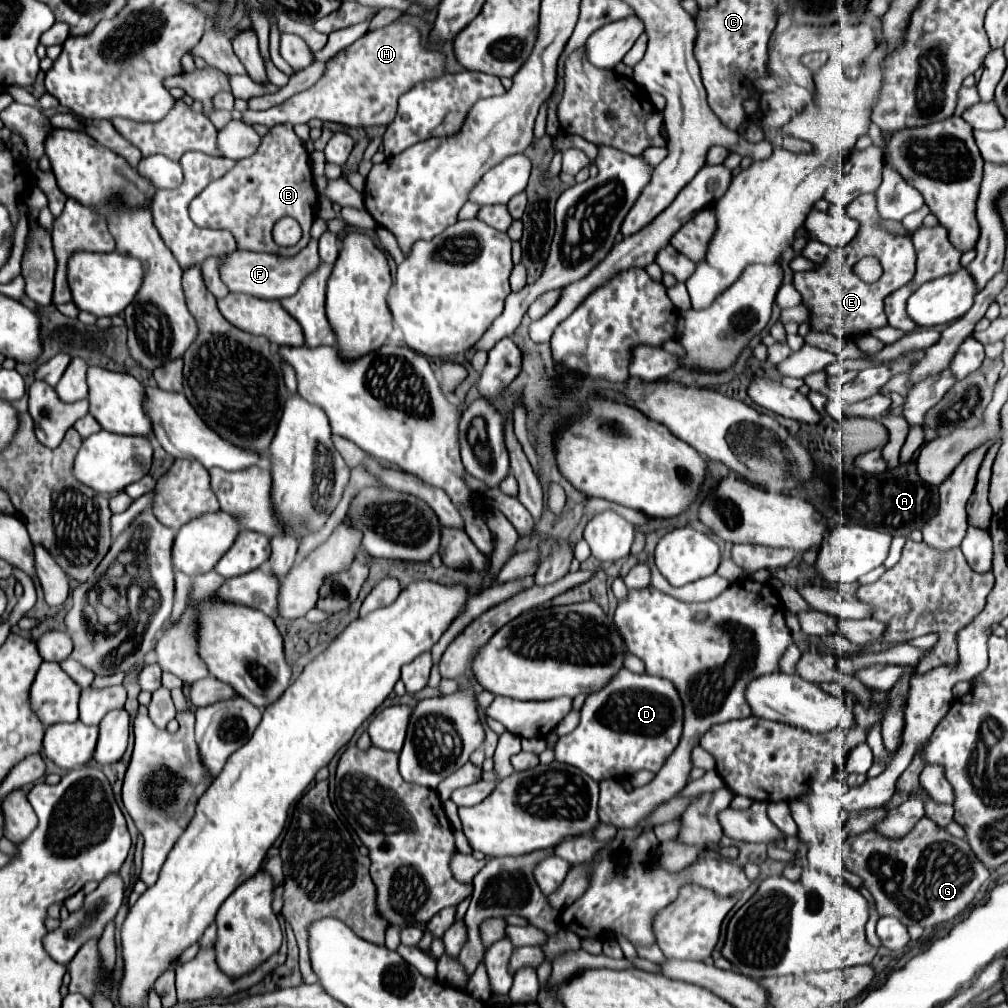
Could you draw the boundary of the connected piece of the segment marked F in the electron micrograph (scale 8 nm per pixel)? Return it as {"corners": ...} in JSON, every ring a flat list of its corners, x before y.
{"corners":[[309,240,309,244,293,258,283,258,275,254,265,252,249,252,249,250,235,250,221,256,221,280,229,288,229,292,241,292,255,298,267,298,267,300,281,300,287,296,293,296,303,278,313,272,319,266,319,252,317,252,317,240]]}

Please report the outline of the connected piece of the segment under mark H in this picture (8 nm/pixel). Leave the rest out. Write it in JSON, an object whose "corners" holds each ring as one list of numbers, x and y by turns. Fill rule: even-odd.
{"corners":[[393,22,381,30,361,36,355,44,341,50,329,64,325,76,309,90,291,96,279,106,263,112,243,110,241,120,245,124,275,126,283,122,307,124,311,118,341,122,347,126,387,126,397,114,397,100,415,84,443,76,443,54,423,48,417,28,411,24]]}

